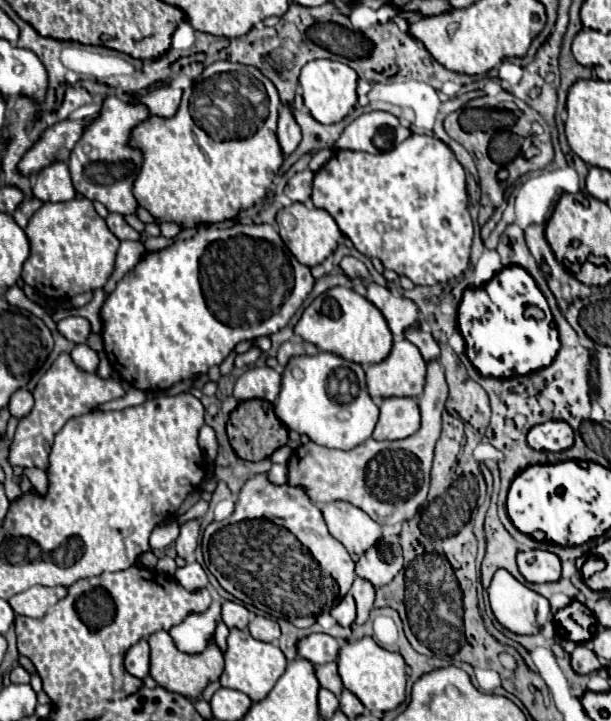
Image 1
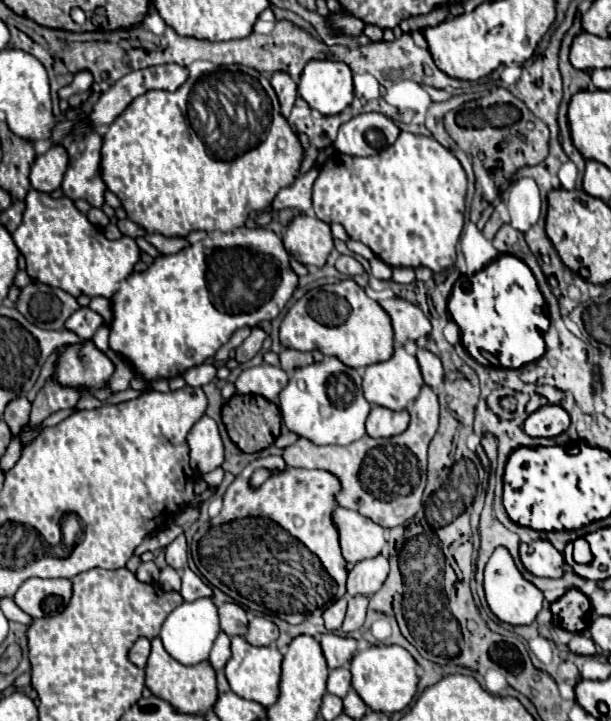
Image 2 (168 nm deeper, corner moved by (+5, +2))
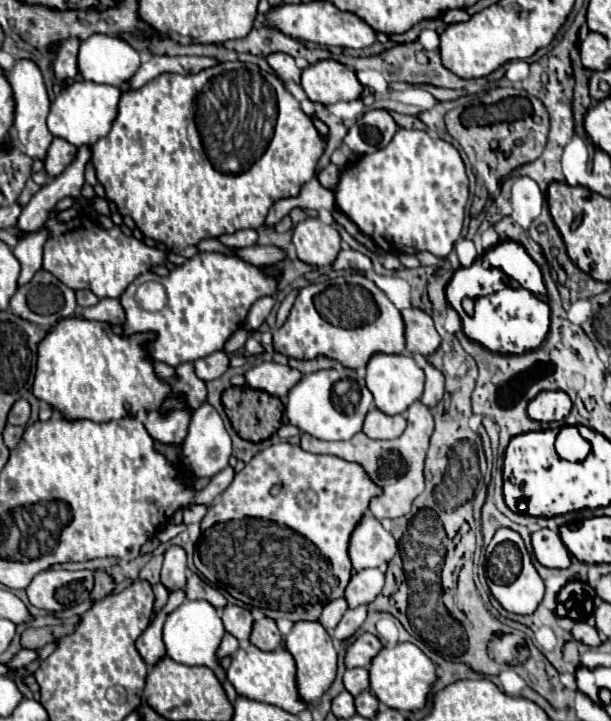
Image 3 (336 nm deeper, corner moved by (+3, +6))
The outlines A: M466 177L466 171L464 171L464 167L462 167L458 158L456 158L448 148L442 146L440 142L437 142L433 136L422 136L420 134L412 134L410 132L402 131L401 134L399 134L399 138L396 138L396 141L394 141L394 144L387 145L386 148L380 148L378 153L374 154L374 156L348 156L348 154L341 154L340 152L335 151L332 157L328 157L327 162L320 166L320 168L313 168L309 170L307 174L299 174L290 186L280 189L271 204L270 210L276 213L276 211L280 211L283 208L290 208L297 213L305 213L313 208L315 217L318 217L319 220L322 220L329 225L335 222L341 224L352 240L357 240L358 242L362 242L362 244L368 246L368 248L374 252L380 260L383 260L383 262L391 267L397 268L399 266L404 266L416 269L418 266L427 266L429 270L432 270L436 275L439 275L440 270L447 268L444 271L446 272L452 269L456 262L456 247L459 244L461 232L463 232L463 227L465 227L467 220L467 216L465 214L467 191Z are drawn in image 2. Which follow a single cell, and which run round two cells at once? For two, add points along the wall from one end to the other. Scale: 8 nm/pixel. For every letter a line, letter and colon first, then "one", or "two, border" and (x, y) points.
A: two, border (318, 168), (312, 184), (311, 199), (313, 207)

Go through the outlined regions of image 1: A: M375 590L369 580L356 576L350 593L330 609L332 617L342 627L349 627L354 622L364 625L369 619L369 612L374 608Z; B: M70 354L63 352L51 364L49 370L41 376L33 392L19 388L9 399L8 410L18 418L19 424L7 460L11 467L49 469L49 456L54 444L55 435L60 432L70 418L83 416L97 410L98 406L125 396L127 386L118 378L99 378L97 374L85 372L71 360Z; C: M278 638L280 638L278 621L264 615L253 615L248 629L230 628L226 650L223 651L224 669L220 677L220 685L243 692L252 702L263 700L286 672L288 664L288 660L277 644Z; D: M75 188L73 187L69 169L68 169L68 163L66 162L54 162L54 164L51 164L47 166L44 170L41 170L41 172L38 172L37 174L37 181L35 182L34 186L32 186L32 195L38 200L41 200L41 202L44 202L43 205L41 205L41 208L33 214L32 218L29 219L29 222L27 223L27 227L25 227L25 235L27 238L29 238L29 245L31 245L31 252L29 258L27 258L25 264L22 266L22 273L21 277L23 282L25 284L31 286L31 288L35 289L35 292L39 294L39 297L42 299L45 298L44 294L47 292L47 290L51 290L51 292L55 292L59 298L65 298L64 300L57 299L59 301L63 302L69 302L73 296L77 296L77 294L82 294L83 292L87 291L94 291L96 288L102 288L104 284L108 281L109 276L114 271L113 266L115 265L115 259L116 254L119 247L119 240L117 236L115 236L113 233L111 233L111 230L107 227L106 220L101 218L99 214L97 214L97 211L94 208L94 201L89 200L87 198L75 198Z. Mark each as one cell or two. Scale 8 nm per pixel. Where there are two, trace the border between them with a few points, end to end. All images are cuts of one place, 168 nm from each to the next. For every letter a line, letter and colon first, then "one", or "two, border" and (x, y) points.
A: two, border (350, 593), (355, 603), (356, 621)
B: two, border (32, 392), (33, 405), (19, 419)
C: two, border (248, 629), (256, 639), (276, 643)
D: two, border (74, 198), (59, 201), (44, 203)

